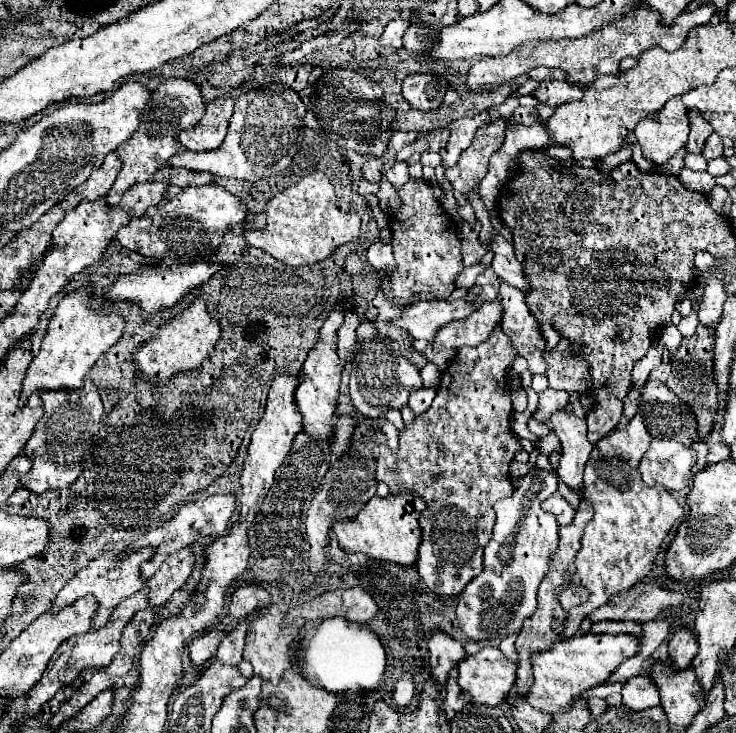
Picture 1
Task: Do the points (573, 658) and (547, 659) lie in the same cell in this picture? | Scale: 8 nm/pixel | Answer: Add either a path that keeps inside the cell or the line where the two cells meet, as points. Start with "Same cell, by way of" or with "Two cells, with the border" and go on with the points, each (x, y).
Same cell, by way of (560, 658)

